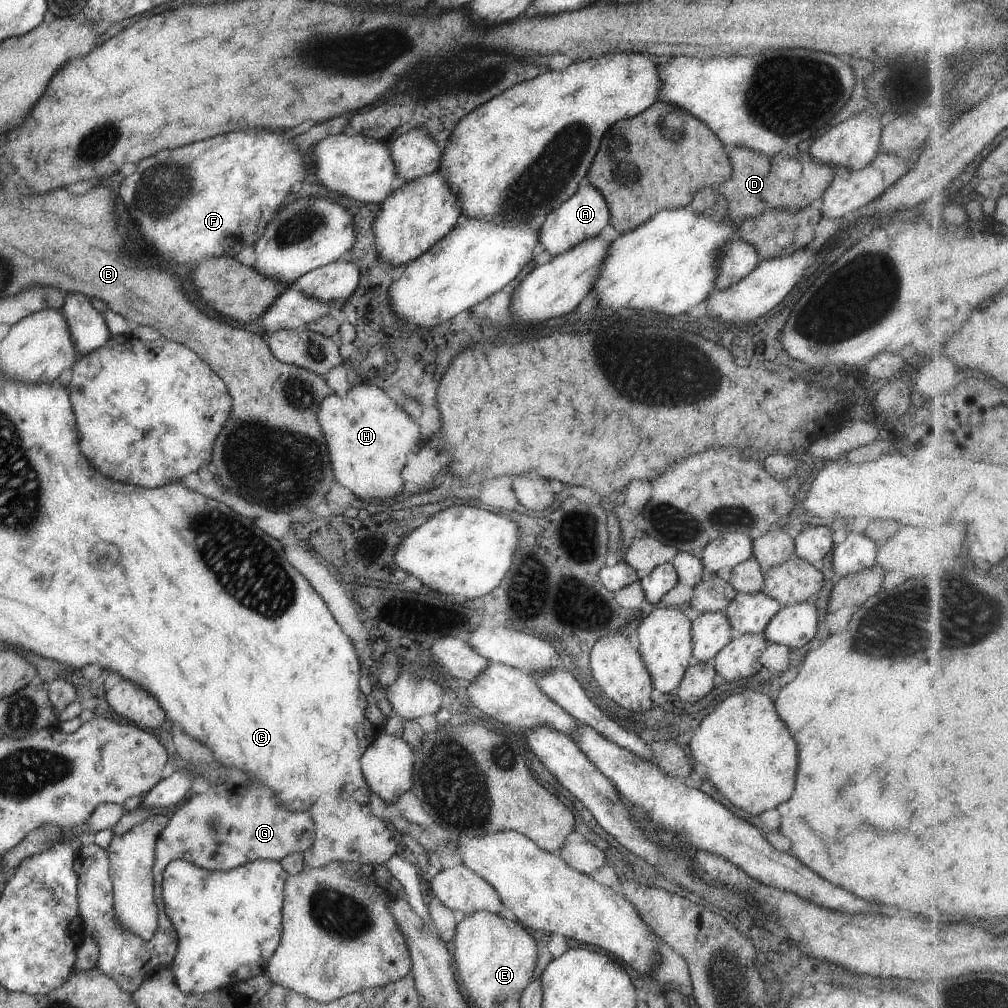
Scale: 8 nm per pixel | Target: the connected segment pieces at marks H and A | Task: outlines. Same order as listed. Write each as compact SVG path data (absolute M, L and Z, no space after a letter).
M360 379L358 384L349 388L347 396L340 399L331 394L318 403L316 420L325 440L330 468L333 470L334 480L347 488L351 495L363 500L371 498L385 498L400 494L403 486L400 471L408 460L408 454L416 452L421 438L418 425L415 420L390 400L379 386L371 384L371 381Z
M588 182L579 185L573 196L561 202L545 217L545 222L540 228L539 243L545 247L552 257L566 252L579 242L589 237L596 236L601 229L609 223L609 209L603 196Z

